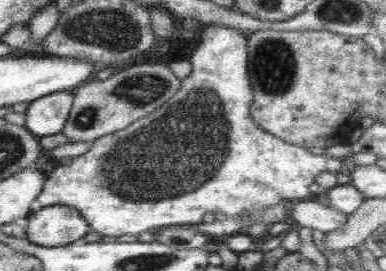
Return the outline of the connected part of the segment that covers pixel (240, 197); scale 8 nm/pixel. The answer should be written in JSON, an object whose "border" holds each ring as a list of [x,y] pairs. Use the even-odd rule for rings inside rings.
{"border":[[[215,24],[203,25],[197,47],[191,51],[189,56],[190,74],[180,79],[179,91],[167,100],[162,108],[153,110],[149,115],[139,118],[128,124],[123,130],[97,137],[94,141],[90,141],[88,151],[78,157],[72,158],[67,165],[58,165],[54,168],[44,180],[44,184],[35,197],[34,203],[30,204],[30,212],[44,206],[63,205],[71,207],[81,213],[85,222],[89,225],[91,231],[101,234],[101,236],[123,236],[123,234],[141,234],[143,230],[153,231],[162,229],[163,227],[181,227],[193,226],[201,223],[201,217],[205,216],[205,212],[215,214],[221,212],[227,218],[235,218],[245,213],[256,215],[259,211],[273,206],[280,200],[306,200],[313,199],[314,196],[307,190],[307,186],[314,182],[316,174],[321,172],[331,172],[336,174],[341,166],[347,165],[351,168],[351,164],[346,164],[342,159],[331,158],[325,154],[312,154],[309,149],[283,142],[267,131],[259,128],[255,121],[251,118],[249,107],[251,107],[251,85],[247,76],[247,40],[245,35],[237,30],[225,28],[225,26],[215,26]]]}

